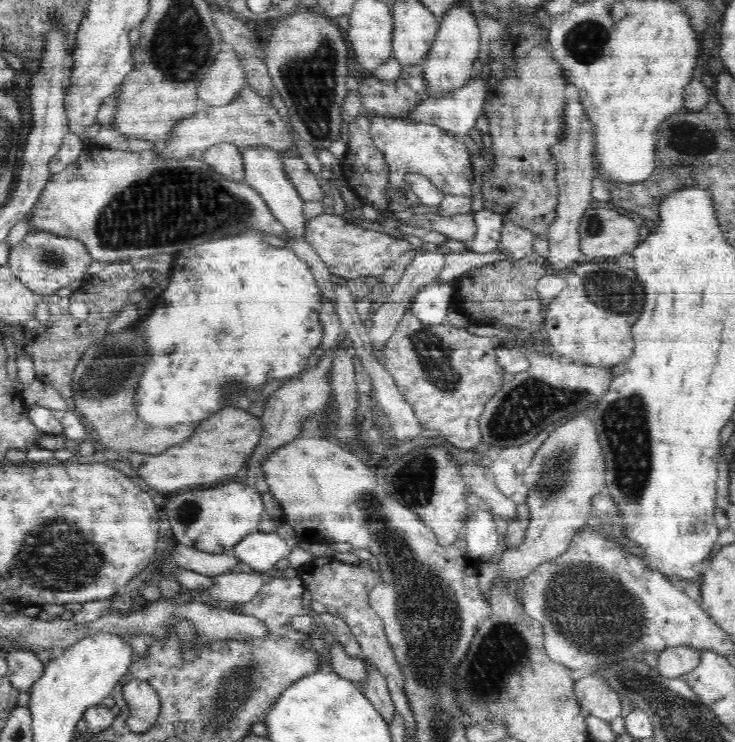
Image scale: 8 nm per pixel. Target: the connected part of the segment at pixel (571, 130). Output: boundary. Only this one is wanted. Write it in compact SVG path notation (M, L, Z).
M566 103L566 136L561 137L557 145L552 146L553 157L557 161L556 184L558 187L558 206L556 206L556 220L548 228L549 254L547 262L552 268L560 270L571 267L583 260L581 254L581 238L579 224L582 216L590 206L592 198L592 178L595 176L592 166L592 152L594 152L592 125L582 106L572 106Z

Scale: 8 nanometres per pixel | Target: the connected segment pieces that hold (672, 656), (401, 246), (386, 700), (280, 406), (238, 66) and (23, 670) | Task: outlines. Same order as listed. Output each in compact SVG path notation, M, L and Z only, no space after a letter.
M674 646L660 652L656 669L666 678L682 677L698 666L699 649L690 646Z
M326 213L306 219L302 238L318 253L330 274L337 274L345 279L381 276L412 246L406 239L396 239L387 233L362 229L352 221Z
M366 662L366 683L363 691L366 698L370 699L374 708L385 718L386 724L390 726L394 720L395 706L393 705L391 694L386 679L371 662Z
M326 351L326 354L315 367L307 368L306 371L300 372L298 376L294 376L288 382L285 382L266 401L260 418L260 421L262 421L262 436L260 436L260 442L254 449L254 453L242 474L243 481L248 486L253 487L254 490L264 493L269 492L269 486L263 471L264 456L272 454L272 451L278 450L280 446L284 446L291 439L298 438L302 433L302 422L306 418L310 418L311 414L316 414L320 408L324 408L327 402L332 399L328 378L330 368L333 366L332 355L332 351Z
M223 48L200 80L197 95L202 107L226 106L238 98L242 86L247 86L242 61L236 51Z
M16 650L5 655L7 677L11 685L21 692L29 692L33 684L44 674L46 659L28 650Z

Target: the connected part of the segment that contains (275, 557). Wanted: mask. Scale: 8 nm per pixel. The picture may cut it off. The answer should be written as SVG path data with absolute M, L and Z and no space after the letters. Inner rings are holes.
M252 531L244 536L232 552L238 560L246 562L255 571L266 572L275 568L278 560L287 559L292 547L282 539L276 531L258 532Z

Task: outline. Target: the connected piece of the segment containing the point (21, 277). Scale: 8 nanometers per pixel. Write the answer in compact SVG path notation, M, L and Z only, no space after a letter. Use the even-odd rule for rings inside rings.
M29 230L23 240L10 249L7 265L22 284L39 296L59 292L74 280L86 280L85 272L92 260L89 251L77 238L62 238L44 230Z

